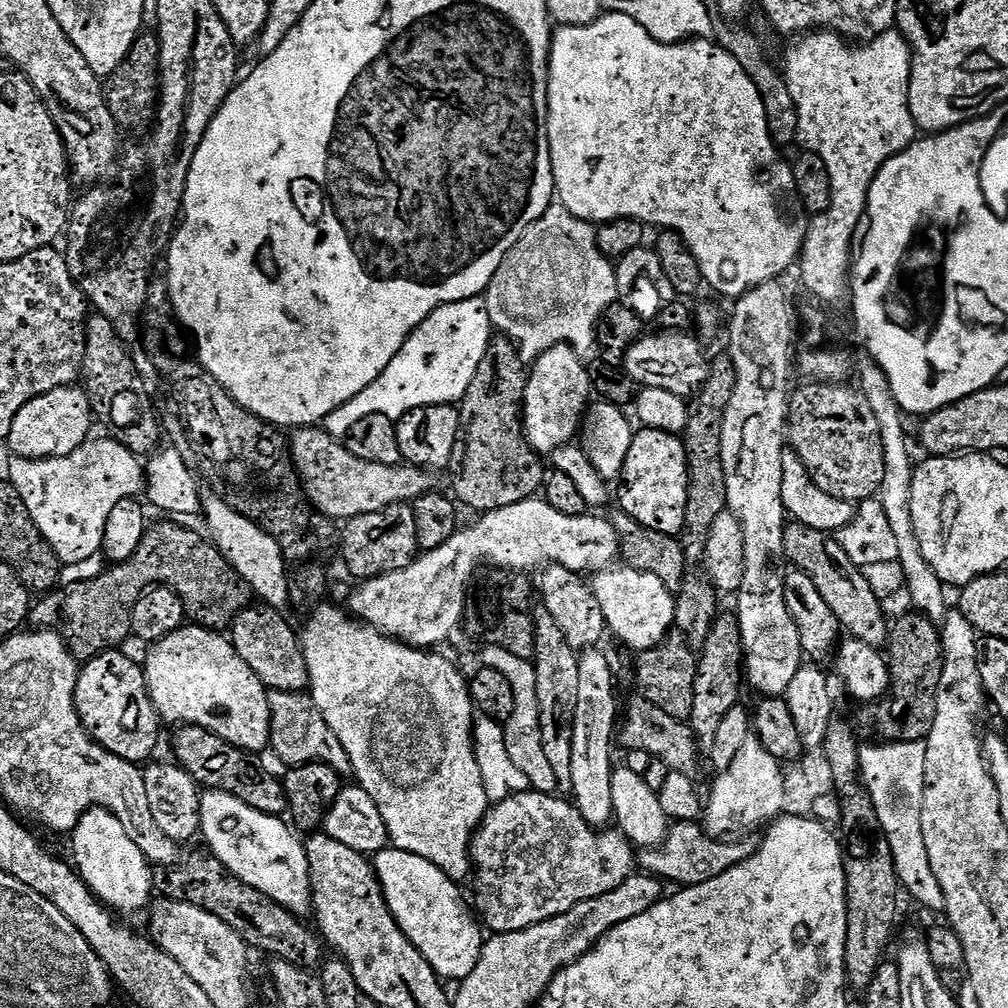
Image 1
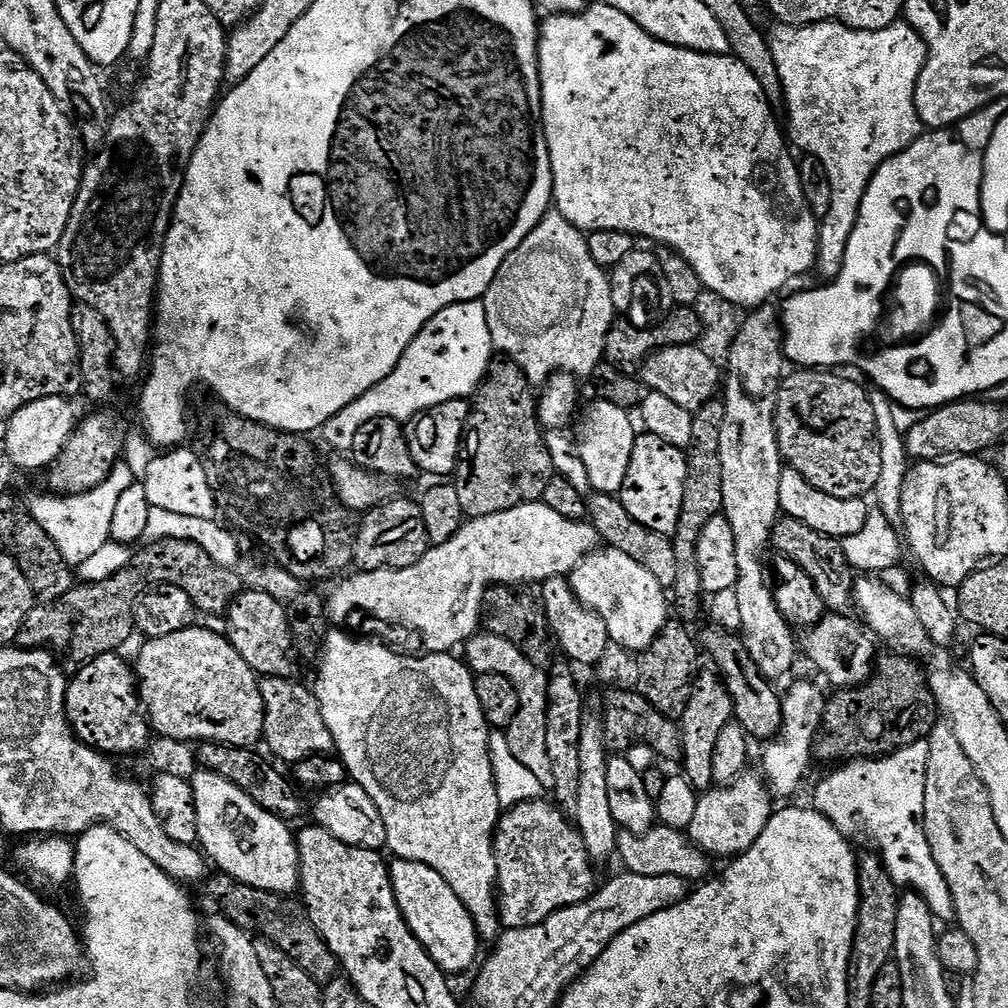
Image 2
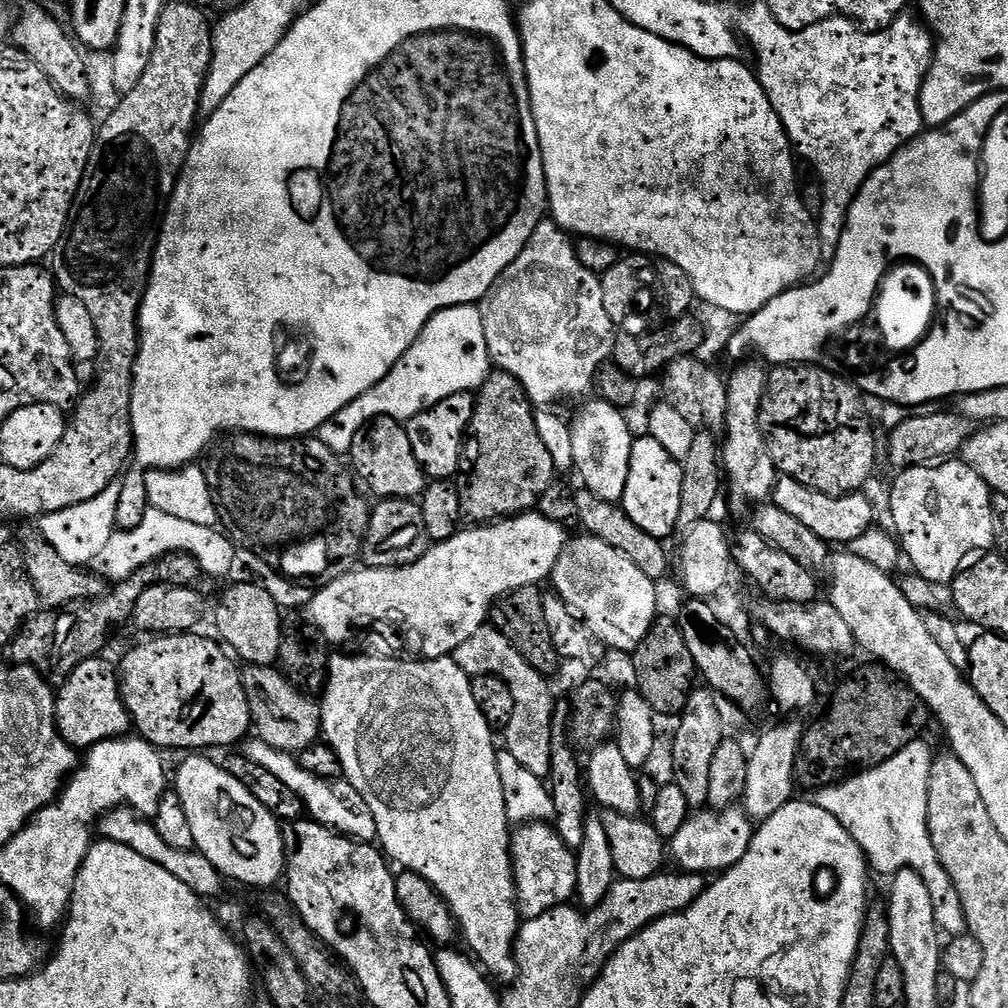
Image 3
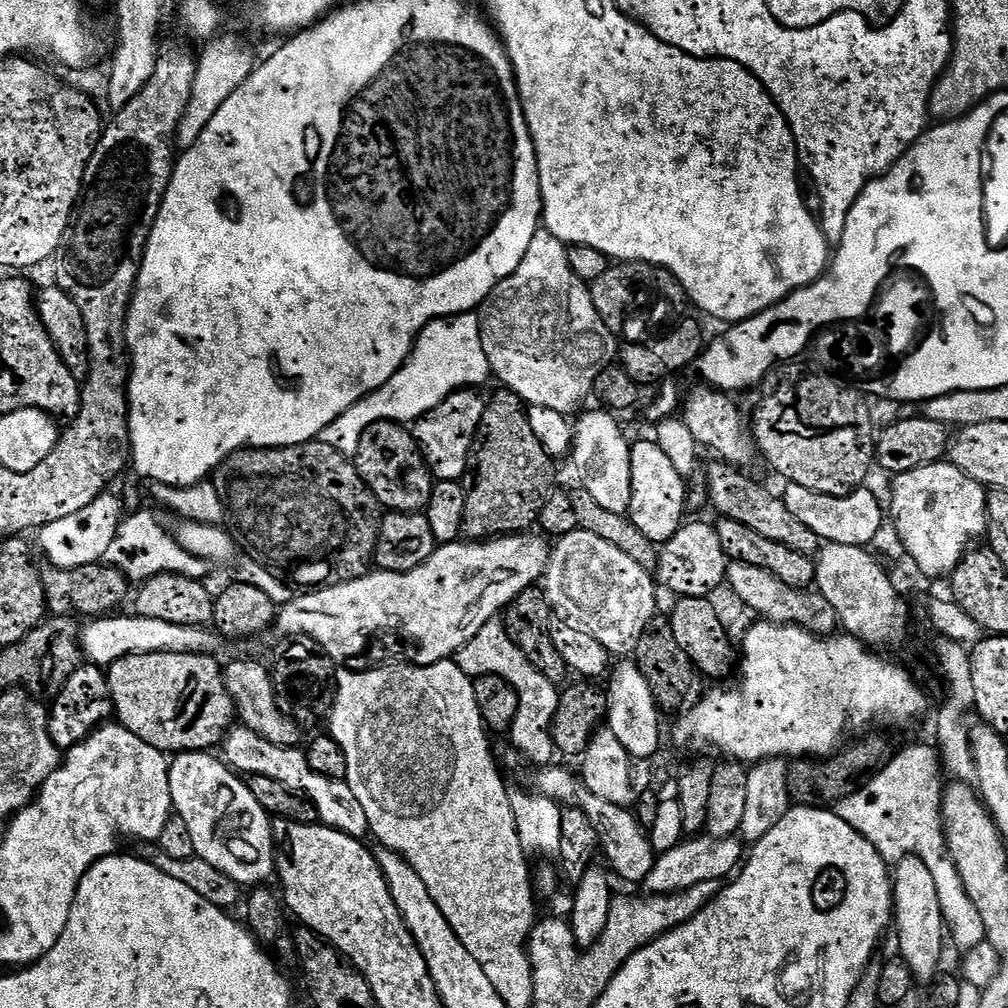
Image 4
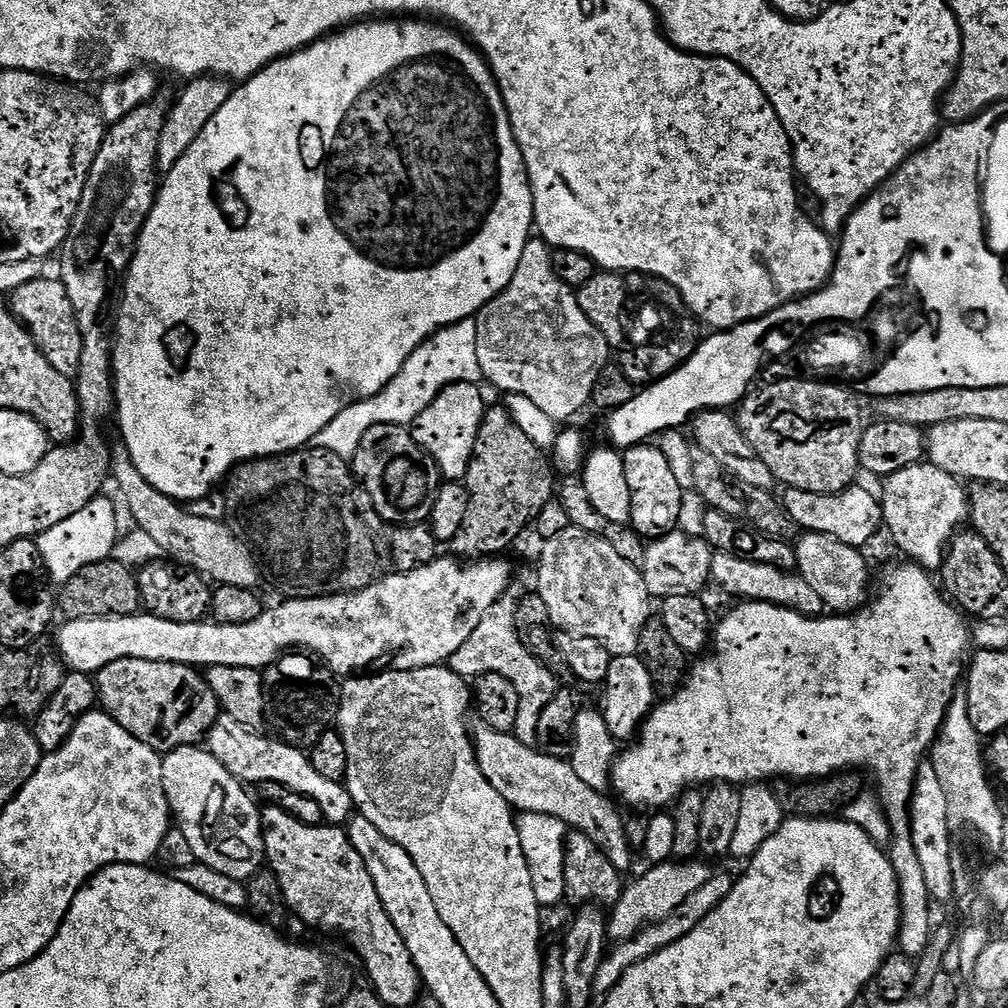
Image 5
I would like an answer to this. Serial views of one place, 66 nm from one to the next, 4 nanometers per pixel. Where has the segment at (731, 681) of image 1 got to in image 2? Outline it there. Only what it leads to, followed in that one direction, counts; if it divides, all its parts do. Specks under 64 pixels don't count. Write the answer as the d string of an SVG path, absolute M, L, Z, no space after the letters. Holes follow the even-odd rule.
M701 671L692 684L690 702L686 710L678 717L680 737L682 738L682 774L692 783L697 793L703 794L714 784L714 746L718 743L718 734L728 724L733 723L732 699L726 690L724 681L715 671Z

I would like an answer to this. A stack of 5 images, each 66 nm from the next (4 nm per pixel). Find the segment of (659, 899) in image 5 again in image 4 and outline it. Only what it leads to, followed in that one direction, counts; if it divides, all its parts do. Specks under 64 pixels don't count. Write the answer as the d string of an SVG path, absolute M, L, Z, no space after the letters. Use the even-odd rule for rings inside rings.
M707 834L693 835L681 842L674 850L666 850L657 855L656 865L652 867L643 882L643 891L648 894L685 892L690 886L698 886L698 882L727 881L741 867L742 857L746 852L743 846L745 847L736 838L719 840Z

